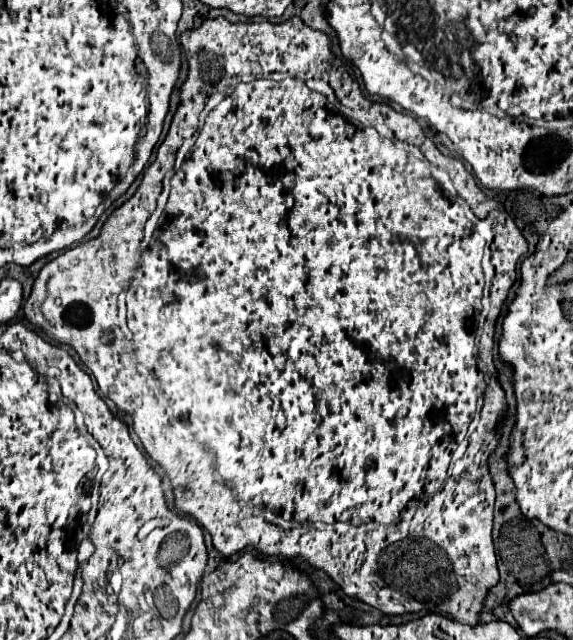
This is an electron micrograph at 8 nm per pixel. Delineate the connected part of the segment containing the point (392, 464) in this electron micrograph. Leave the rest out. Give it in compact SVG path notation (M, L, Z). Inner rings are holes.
M219 16L219 18L213 18L213 20L205 20L205 22L203 22L203 24L201 24L201 26L199 26L199 28L193 28L193 30L185 30L185 32L183 32L183 34L181 34L181 36L179 36L179 42L181 42L181 46L183 46L183 50L185 50L185 58L187 58L187 64L189 64L189 72L187 72L187 78L185 78L185 82L183 82L183 84L181 84L181 88L179 88L179 96L181 96L181 104L179 104L179 108L177 108L177 112L175 112L175 116L173 116L173 120L171 120L171 128L169 128L169 132L167 132L167 136L165 136L165 140L163 140L163 142L161 142L161 146L159 146L159 148L157 148L157 158L155 158L155 160L153 160L153 162L151 162L151 164L149 164L149 166L147 166L147 168L145 168L145 172L143 172L143 180L141 180L141 184L139 184L139 188L137 188L137 190L135 190L135 194L133 194L133 196L131 196L131 198L129 198L129 200L127 200L127 202L125 202L125 204L121 204L121 206L119 206L119 208L117 208L117 210L113 210L113 214L111 214L111 216L109 216L109 218L107 218L107 222L105 222L105 224L103 224L103 228L101 228L101 234L99 234L99 238L95 238L95 240L89 240L89 242L87 242L87 244L83 244L83 246L79 246L79 248L69 248L69 250L65 250L65 252L63 252L63 254L59 254L59 256L57 256L57 258L53 258L53 260L49 260L49 262L47 262L47 264L45 264L45 266L43 266L43 268L41 268L41 272L39 272L39 276L37 276L37 278L35 278L35 284L33 284L33 288L31 288L31 294L29 294L29 298L27 298L27 302L25 302L25 304L23 304L23 314L25 314L25 318L27 318L27 320L29 320L29 322L31 322L31 324L35 324L35 326L39 326L39 328L41 328L41 330L43 330L43 332L45 332L45 334L47 334L47 336L49 336L49 338L51 338L51 340L57 340L57 342L59 342L59 344L67 344L67 346L71 346L71 348L73 348L73 350L75 350L75 352L77 352L77 354L79 354L79 358L81 358L81 360L83 360L83 362L85 362L85 364L87 364L87 366L89 366L89 370L91 370L91 374L93 374L93 376L95 376L95 380L97 380L97 384L99 384L99 390L101 390L101 394L105 394L105 396L107 396L107 398L111 398L111 400L113 400L113 402L115 402L115 406L117 406L117 408L119 408L119 410L121 410L121 412L125 412L125 414L127 414L127 416L129 416L129 418L131 418L131 422L133 422L133 428L135 428L135 434L137 434L137 436L139 436L139 440L141 440L141 444L143 444L143 448L145 448L145 450L147 450L147 454L149 454L149 456L151 456L151 458L153 458L153 460L155 460L155 462L157 462L157 464L159 464L159 466L161 466L161 468L163 468L163 470L165 470L165 474L167 474L167 476L169 476L169 480L171 480L171 484L173 484L173 494L175 494L175 508L177 508L177 510L181 510L181 512L185 512L185 514L189 514L189 516L191 516L191 518L193 518L193 520L197 520L197 524L201 524L201 526L203 526L203 528L205 528L205 530L207 530L207 532L209 532L209 534L211 534L211 536L213 536L213 546L215 546L215 550L217 550L217 552L219 552L219 554L221 554L221 556L225 556L225 558L229 558L229 556L233 556L233 554L237 554L237 552L243 552L243 550L245 550L245 548L253 548L253 550L257 550L257 552L259 552L259 554L263 554L263 556L283 556L283 558L285 558L285 560L289 560L289 562L293 562L293 560L295 560L295 558L301 558L301 560L305 560L305 562L307 562L307 564L309 564L309 566L313 566L313 568L315 568L315 570L323 570L323 572L325 572L325 574L329 574L329 578L331 578L331 580L333 580L333 582L335 582L335 584L337 584L337 586L339 586L339 588L341 588L341 590L343 590L343 592L345 592L345 594L347 594L347 596L351 596L351 598L357 598L357 600L361 600L361 602L365 602L365 604L369 604L369 606L373 606L373 608L377 608L377 610L381 610L381 612L383 612L383 614L405 614L405 612L421 612L421 610L427 610L427 612L439 612L439 614L449 614L449 616L451 616L451 618L455 618L455 620L459 620L459 622L463 622L463 624L477 624L477 622L479 622L479 612L481 612L481 606L483 606L483 596L485 596L485 592L487 592L487 588L491 588L491 586L495 586L495 582L499 582L499 572L497 572L497 558L495 558L495 550L493 550L493 538L491 538L491 528L493 528L493 502L495 502L495 490L493 490L493 480L491 480L491 474L489 474L489 456L491 456L491 454L493 454L493 452L495 452L495 448L497 448L497 446L499 446L499 438L501 438L501 436L499 436L499 428L497 428L497 426L499 426L499 420L501 420L501 416L505 416L505 414L507 414L507 398L505 398L505 390L503 390L503 388L501 388L501 384L499 384L499 374L497 374L497 370L495 370L495 362L493 362L493 334L495 334L495 322L497 322L497 316L499 316L499 312L501 312L501 306L503 306L503 302L505 302L505 300L507 300L507 292L509 292L509 288L511 288L511 286L513 286L513 284L515 284L515 280L517 280L517 272L515 272L515 270L517 270L517 260L519 260L519 258L521 258L521 256L523 256L523 254L525 254L525 252L527 252L527 240L525 240L525 238L523 238L523 234L521 234L521 232L519 232L519 228L517 228L517 226L515 226L515 222L513 222L513 220L511 220L511 218L509 218L509 216L507 216L507 214L505 214L505 212L501 212L501 214L499 214L499 208L493 208L493 210L491 210L491 214L489 214L489 216L488 216L488 217L487 217L487 218L483 218L483 216L475 216L475 212L473 212L473 210L471 210L471 206L469 206L469 204L467 204L467 200L465 200L465 198L463 198L463 196L459 196L459 188L457 188L457 186L459 186L459 184L465 184L465 182L469 182L469 178L467 178L467 176L473 176L473 175L472 175L472 174L470 174L470 173L469 173L469 172L468 172L468 171L467 171L467 170L466 170L466 169L465 169L465 167L464 167L464 165L463 165L463 162L461 162L461 161L460 161L460 160L457 160L457 159L455 159L455 158L453 158L453 157L451 157L451 156L450 156L450 157L449 157L449 156L446 156L446 155L444 155L444 154L442 154L442 153L441 153L441 152L439 152L439 150L437 150L437 148L435 148L435 144L433 144L433 142L431 142L431 140L429 140L429 138L425 138L425 134L423 134L423 128L421 128L421 126L419 126L419 122L417 122L417 120L415 120L415 118L411 118L411 116L405 116L405 114L399 114L399 112L395 112L395 110L393 110L393 108L391 108L391 106L387 106L387 104L373 104L373 102L369 102L369 100L365 100L365 108L361 108L361 106L359 106L359 104L357 104L357 102L351 102L351 94L349 94L349 96L347 96L347 104L343 104L343 102L341 102L341 100L339 100L339 98L337 98L337 96L335 96L335 94L333 94L333 98L329 98L329 94L325 94L325 92L317 92L317 90L311 90L311 88L309 88L309 86L307 86L307 84L305 84L305 82L311 82L311 80L315 80L315 78L317 78L317 82L323 82L323 80L329 80L329 76L331 76L331 74L333 74L333 70L337 70L337 68L335 68L335 66L337 66L337 64L341 64L341 62L339 62L339 60L337 60L337 58L335 58L335 56L333 56L333 54L331 54L331 42L329 42L329 38L327 38L327 36L325 36L325 34L323 34L323 32L319 32L319 30L313 30L313 28L309 28L309 26L307 26L307 24L305 24L305 22L303 22L303 20L301 20L301 18L299 18L299 16L297 16L297 20L293 20L293 18L289 18L289 20L287 20L287 22L283 22L283 24L271 24L271 22L249 22L249 24L243 24L243 22L239 22L239 24L231 24L231 22L227 22L227 20L225 20L225 18L221 18L221 16ZM213 74L215 74L215 78L219 78L219 90L221 90L221 88L229 88L229 86L235 86L235 84L237 84L237 86L235 86L235 90L234 90L234 87L231 87L231 88L229 88L229 89L228 89L228 91L227 91L227 92L225 92L225 93L222 93L222 94L221 94L221 95L220 95L220 94L219 94L219 93L213 93L213 94L211 94L211 92L217 92L217 88L215 88L215 84L201 84L201 78L211 78L211 76L213 76ZM198 117L199 117L199 119L200 119L200 118L201 118L201 117L207 117L207 118L205 118L205 124L203 124L203 125L199 125L199 122L198 122ZM194 132L197 132L197 135L198 135L198 132L199 132L199 136L197 136L197 140L195 140L195 144L193 144L193 148L191 148L191 150L189 150L189 152L187 152L187 156L185 156L185 162L183 162L183 166L181 166L181 168L179 168L179 172L175 172L175 176L173 176L173 178L171 178L171 194L169 194L169 200L167 200L167 206L165 206L165 210L163 210L163 222L161 222L161 224L159 224L159 228L167 228L167 230L165 230L165 232L163 232L163 234L161 234L161 236L159 236L159 244L157 244L157 246L153 246L153 248L151 248L151 246L149 246L149 248L147 248L147 250L143 250L143 254L141 254L141 248L139 248L139 242L141 242L141 238L143 238L143 226L145 226L145 222L147 222L147 220L149 220L149 216L151 216L151 212L153 212L153 210L155 210L155 202L157 202L157 198L159 198L159 192L161 192L161 182L163 182L163 178L165 178L165 174L167 174L167 172L169 172L169 170L171 170L171 168L173 168L173 162L175 162L175 152L177 152L177 148L179 148L179 146L181 146L181 145L182 145L182 143L183 143L183 141L184 141L184 140L185 140L185 139L187 139L187 138L189 138L189 137L191 137L191 136L192 136L192 135L193 135L193 134L194 134ZM289 172L291 172L291 182L285 182L285 178L283 178L283 174L289 174ZM125 288L127 288L127 316L125 316L125 308L123 308L123 306L121 306L121 304L117 304L117 296L119 296L119 294L121 294L121 292L123 292L123 290L125 290ZM481 296L487 296L487 300L488 300L488 302L489 302L489 304L490 304L490 305L491 305L491 307L490 307L490 310L491 310L491 312L489 312L489 318L487 318L487 328L485 328L485 332L483 332L483 336L481 336L481 356L483 356L483 360L485 360L485 362L487 362L487 366L491 366L491 380L489 380L489 384L487 384L487 390L485 390L485 378L483 378L483 374L481 374L481 372L479 372L479 368L477 368L477 356L479 356L479 354L477 354L477 352L479 352L479 350L477 350L477 344L475 344L475 316L477 316L477 314L479 314L479 312L481 312ZM477 409L478 409L478 410L480 410L480 409L481 409L481 412L479 412L479 418L481 418L481 420L479 420L479 426L477 426L477 428L475 428L475 432L473 432L473 434L471 434L471 438L469 438L469 446L467 446L467 452L465 452L465 454L463 454L463 458L461 458L461 460L457 460L457 462L455 462L455 464L453 464L453 470L451 470L451 476L449 476L449 478L447 478L447 468L449 468L449 462L451 462L451 454L453 454L453 452L455 452L455 448L457 448L457 446L459 446L459 442L461 442L461 440L463 440L463 438L465 438L465 434L467 434L467 426L469 426L469 422L471 422L471 420L473 420L473 416L475 416L475 410L477 410ZM421 500L427 500L427 502L425 502L425 506L423 506L423 508L421 508L421 510L419 510L419 508L417 508L417 510L415 510L415 514L413 514L413 518L411 518L411 520L409 520L409 522L407 522L407 534L405 534L405 532L403 532L403 528L401 528L401 522L403 522L403 520L399 520L399 518L401 518L401 514L403 514L403 512L405 512L405 510L407 510L407 508L409 508L409 506L413 506L413 504L417 504L417 506L419 506L419 504L421 504Z

